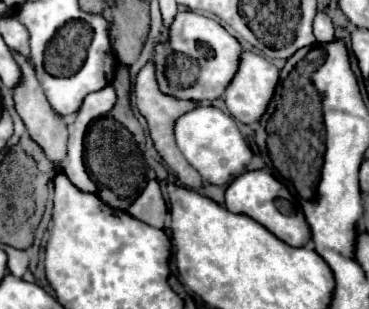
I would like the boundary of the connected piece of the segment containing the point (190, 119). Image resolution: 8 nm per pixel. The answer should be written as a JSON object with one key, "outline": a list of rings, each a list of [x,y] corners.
{"outline":[[[198,106],[182,114],[174,124],[174,136],[184,158],[198,170],[202,180],[210,184],[228,184],[246,170],[252,158],[252,150],[240,134],[234,118],[216,106]]]}

